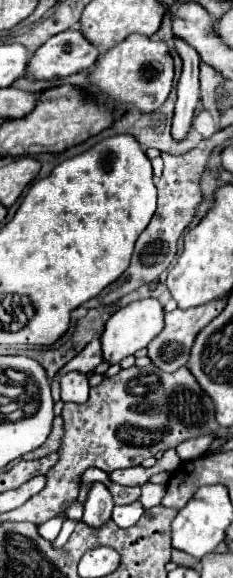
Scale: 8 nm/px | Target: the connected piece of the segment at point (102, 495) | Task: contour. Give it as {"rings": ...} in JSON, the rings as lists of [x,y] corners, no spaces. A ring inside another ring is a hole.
{"rings":[[[94,482],[94,486],[88,492],[88,500],[84,504],[82,522],[90,528],[100,528],[110,520],[112,508],[114,508],[114,502],[108,488],[102,482]]]}

